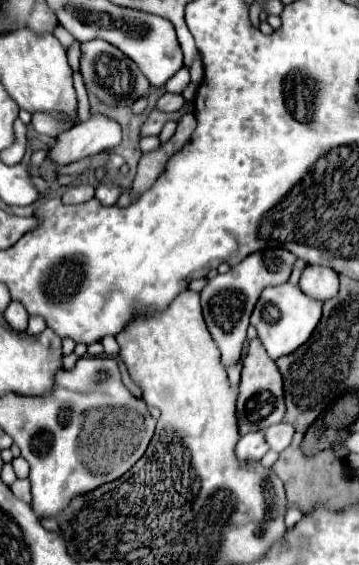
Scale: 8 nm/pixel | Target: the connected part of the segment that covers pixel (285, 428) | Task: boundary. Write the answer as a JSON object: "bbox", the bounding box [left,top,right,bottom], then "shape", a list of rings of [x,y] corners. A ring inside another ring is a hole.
{"bbox":[265,423,295,453],"shape":[[[275,423],[271,427],[267,427],[265,435],[267,435],[267,443],[271,445],[273,451],[281,453],[283,449],[287,449],[291,445],[295,429],[289,423]]]}

